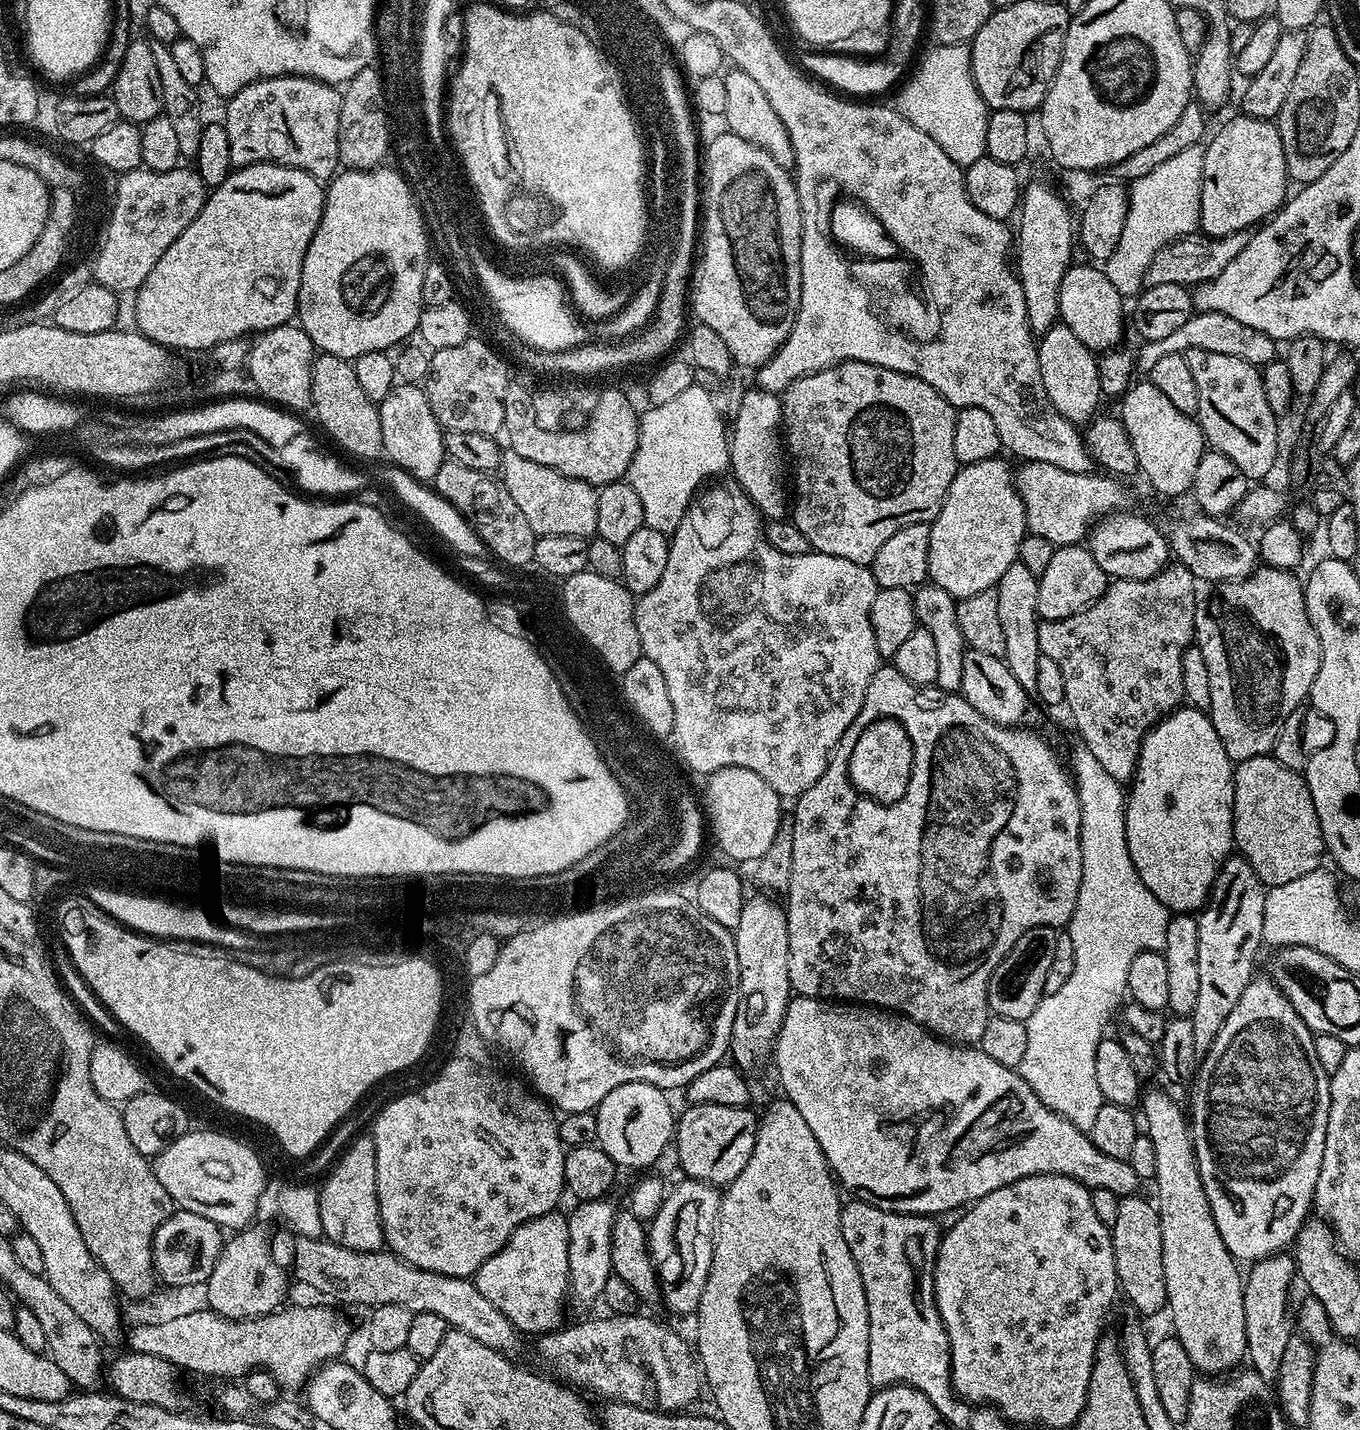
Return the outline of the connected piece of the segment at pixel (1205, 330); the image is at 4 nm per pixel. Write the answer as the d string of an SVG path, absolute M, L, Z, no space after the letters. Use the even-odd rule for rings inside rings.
M1196 312L1188 321L1178 326L1166 338L1149 340L1139 345L1138 364L1141 369L1147 370L1158 362L1158 358L1166 358L1166 354L1183 354L1190 350L1210 350L1210 354L1230 354L1234 358L1242 358L1242 362L1250 362L1257 366L1269 364L1271 360L1277 359L1277 341L1270 338L1270 334L1262 334L1262 330L1254 330L1227 314L1217 312Z

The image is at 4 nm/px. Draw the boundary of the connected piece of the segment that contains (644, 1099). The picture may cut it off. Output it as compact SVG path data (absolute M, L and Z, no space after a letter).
M637 1080L609 1087L594 1109L597 1118L595 1143L621 1169L650 1167L667 1148L669 1151L674 1140L677 1117L674 1112L672 1116L668 1096L665 1089Z

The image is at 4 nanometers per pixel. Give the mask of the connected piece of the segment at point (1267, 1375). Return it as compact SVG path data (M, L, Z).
M1281 1254L1269 1256L1267 1260L1257 1260L1251 1265L1252 1268L1243 1277L1244 1281L1244 1309L1246 1310L1246 1357L1251 1371L1257 1372L1267 1384L1275 1385L1278 1378L1278 1369L1282 1366L1282 1354L1286 1350L1286 1345L1294 1335L1294 1316L1288 1313L1288 1307L1292 1300L1292 1283L1297 1283L1298 1273L1296 1271L1296 1261L1291 1255Z

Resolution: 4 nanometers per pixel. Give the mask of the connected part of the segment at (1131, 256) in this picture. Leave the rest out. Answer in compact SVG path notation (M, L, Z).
M1203 143L1174 154L1162 166L1154 166L1146 178L1131 181L1128 193L1126 224L1122 226L1122 238L1102 267L1114 290L1125 298L1132 298L1145 287L1144 275L1150 266L1150 258L1170 242L1182 236L1193 235L1200 222L1200 183L1202 182Z

